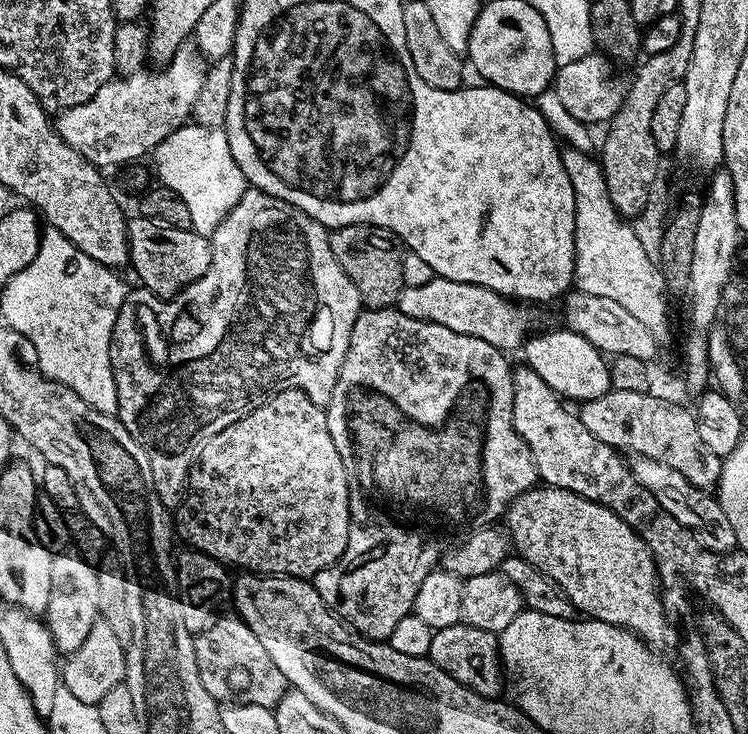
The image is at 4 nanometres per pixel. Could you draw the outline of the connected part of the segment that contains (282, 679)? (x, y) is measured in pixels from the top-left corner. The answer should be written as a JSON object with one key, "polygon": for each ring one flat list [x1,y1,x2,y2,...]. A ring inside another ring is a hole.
{"polygon":[[217,615,207,628,195,633,194,655,202,684,217,702,253,704,275,709,281,696,290,688,286,674,278,670,266,646,258,642,258,634,254,634,254,630,250,630,250,626,246,626,239,615,231,615]]}

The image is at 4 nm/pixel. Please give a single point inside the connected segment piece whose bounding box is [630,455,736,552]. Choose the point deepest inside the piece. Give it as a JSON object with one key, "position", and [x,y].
{"position":[695,509]}

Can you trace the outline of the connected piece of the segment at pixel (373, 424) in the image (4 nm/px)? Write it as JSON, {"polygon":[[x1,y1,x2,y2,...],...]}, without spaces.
{"polygon":[[393,306,390,308,368,308,361,311,360,317,354,322,352,333,350,334,350,342,348,343,348,352,345,354,345,362,338,374,337,385,334,386,333,398,327,404,326,411,328,414,328,425,330,426,330,438,334,438,334,446,339,446,340,440,344,440,344,448,338,448,338,454,342,458,342,466,348,475,348,505,350,506,350,530,348,531,348,545,346,550,340,555,340,559,335,564,331,564,329,568,324,568,314,577,314,583,318,594,322,598,322,602,326,602,326,606,331,608,353,632,359,632,361,636,367,636,369,640,387,641,388,636,394,630,394,626,398,626,398,622,402,622,402,618,406,618,412,612,414,606,414,598,418,594,418,586,422,586,422,578,426,578,426,574,437,571,438,565,441,563,442,557,449,548,453,547,461,538,469,536,470,533,476,532,479,528,487,528,495,525,496,520,507,513,509,506,516,501,524,492,530,491,531,488,537,487,538,477,536,475,536,462,526,442,515,432,514,422,512,421,512,403,513,388,512,375,513,365,508,365,508,360,503,351,494,346,490,346,490,342,482,342,482,338,474,338,470,334,458,334,454,330,446,330,446,326,438,326,431,324,425,320,415,320,406,314,402,314,399,308]]}

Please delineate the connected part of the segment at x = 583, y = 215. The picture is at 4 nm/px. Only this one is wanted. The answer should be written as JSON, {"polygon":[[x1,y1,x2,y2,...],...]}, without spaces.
{"polygon":[[576,149,561,151,564,169,575,192,575,250,572,274,575,287,584,293,613,299,643,322,659,339,670,332,665,280,659,265,650,256,637,232,610,202,608,187,599,161]]}

